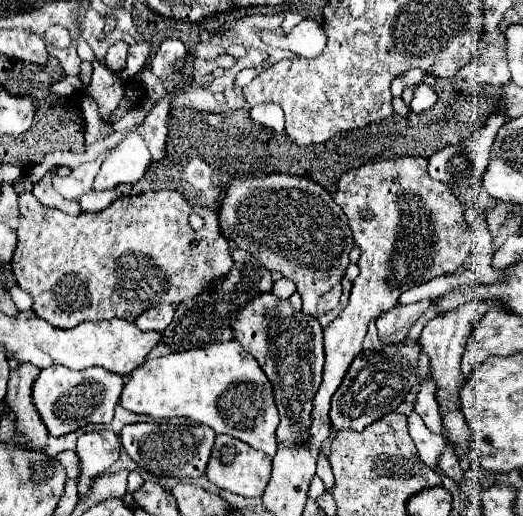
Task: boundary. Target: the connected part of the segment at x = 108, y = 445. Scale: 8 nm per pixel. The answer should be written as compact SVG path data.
M99 430L87 432L77 440L77 456L81 458L81 478L79 478L79 498L91 492L93 478L105 472L119 458L121 444L115 432Z

